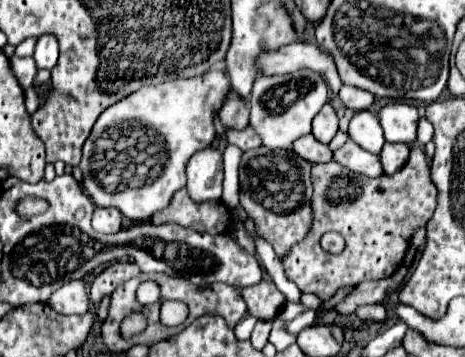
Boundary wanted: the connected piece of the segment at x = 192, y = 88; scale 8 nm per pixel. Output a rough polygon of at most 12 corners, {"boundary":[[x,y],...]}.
{"boundary":[[230,82],[142,86],[84,142],[96,206],[146,222],[214,142]]}

